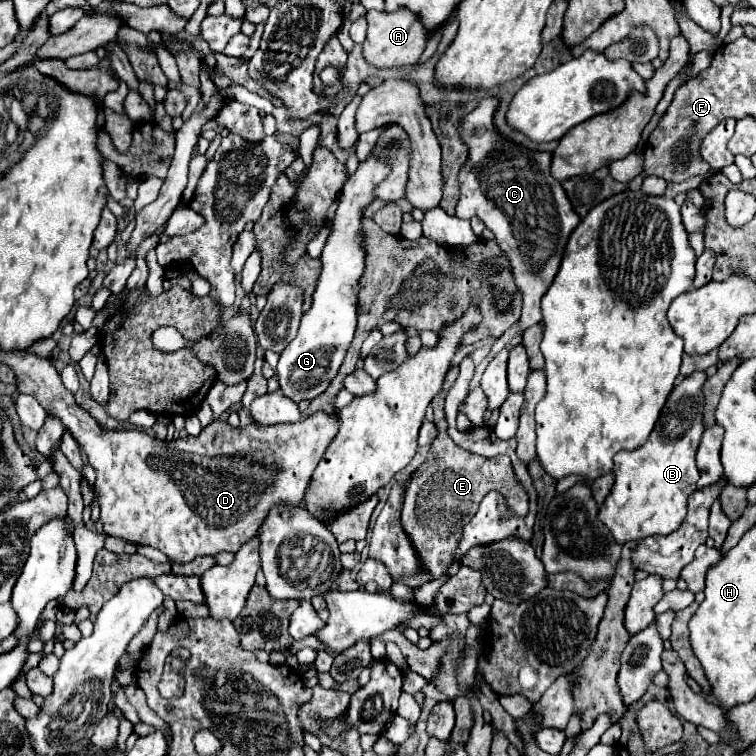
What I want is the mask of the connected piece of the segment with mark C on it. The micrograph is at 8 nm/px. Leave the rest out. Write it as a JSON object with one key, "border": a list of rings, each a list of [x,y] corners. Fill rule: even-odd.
{"border":[[[483,99],[461,123],[461,139],[469,147],[469,157],[459,171],[461,199],[457,203],[457,215],[461,219],[471,219],[473,215],[477,215],[485,223],[485,227],[489,227],[495,233],[495,241],[509,257],[517,287],[523,293],[523,311],[519,325],[525,331],[527,327],[541,321],[541,297],[553,283],[565,253],[565,245],[581,219],[573,211],[571,201],[567,199],[567,193],[561,187],[561,183],[551,175],[551,153],[533,153],[529,149],[503,141],[493,129],[495,107],[495,99]]]}

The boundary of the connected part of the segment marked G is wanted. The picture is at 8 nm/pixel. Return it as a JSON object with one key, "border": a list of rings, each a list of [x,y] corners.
{"border":[[[369,155],[367,161],[359,163],[359,169],[349,175],[347,183],[343,185],[341,193],[339,193],[339,201],[337,201],[337,211],[335,211],[335,217],[331,221],[331,233],[327,237],[327,243],[321,251],[321,275],[317,279],[317,287],[315,287],[315,293],[313,293],[313,303],[311,303],[311,309],[303,315],[301,319],[301,325],[299,325],[299,333],[297,337],[285,347],[285,351],[281,353],[281,359],[279,359],[279,365],[277,365],[277,373],[279,373],[279,385],[283,389],[283,393],[293,399],[293,401],[303,401],[303,399],[315,399],[319,397],[327,387],[329,383],[333,381],[333,377],[337,375],[341,363],[343,363],[343,357],[347,355],[347,349],[353,341],[353,335],[355,335],[355,327],[357,327],[357,293],[361,289],[361,277],[365,273],[365,237],[363,237],[363,225],[361,225],[361,219],[363,219],[363,211],[367,205],[371,205],[375,201],[375,187],[385,179],[385,175],[389,173],[389,167],[375,159],[373,155]]]}

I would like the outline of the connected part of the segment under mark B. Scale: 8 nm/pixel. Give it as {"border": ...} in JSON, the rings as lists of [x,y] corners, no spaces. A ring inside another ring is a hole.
{"border":[[[695,371],[685,377],[671,391],[647,443],[635,451],[619,451],[615,455],[615,485],[605,503],[599,507],[599,519],[611,529],[615,541],[627,543],[649,535],[667,535],[683,523],[687,499],[699,481],[695,449],[705,431],[703,381],[707,381],[703,371]]]}

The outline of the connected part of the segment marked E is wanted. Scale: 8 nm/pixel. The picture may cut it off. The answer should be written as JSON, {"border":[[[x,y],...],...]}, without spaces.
{"border":[[[453,365],[445,377],[443,391],[431,401],[439,435],[431,443],[427,461],[413,471],[413,475],[407,483],[405,507],[403,507],[403,529],[411,537],[413,547],[417,549],[417,553],[423,561],[423,567],[425,567],[423,575],[407,577],[401,581],[409,587],[417,587],[417,585],[423,585],[425,581],[433,581],[433,579],[441,577],[449,569],[449,565],[455,563],[455,549],[459,547],[463,525],[467,521],[471,521],[471,517],[477,513],[479,503],[483,501],[487,491],[493,491],[493,489],[501,491],[517,515],[525,515],[527,505],[529,505],[527,491],[519,483],[519,479],[513,471],[511,459],[507,455],[499,455],[493,459],[473,455],[469,451],[459,449],[451,441],[451,437],[447,437],[447,421],[445,421],[443,405],[445,405],[445,397],[449,393],[449,389],[453,387],[457,377],[459,377],[459,365]]]}

